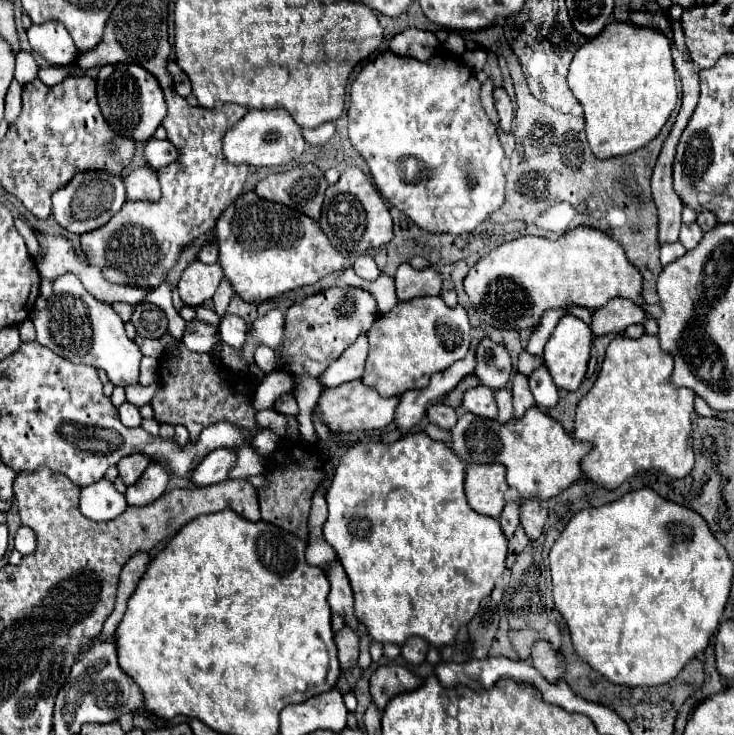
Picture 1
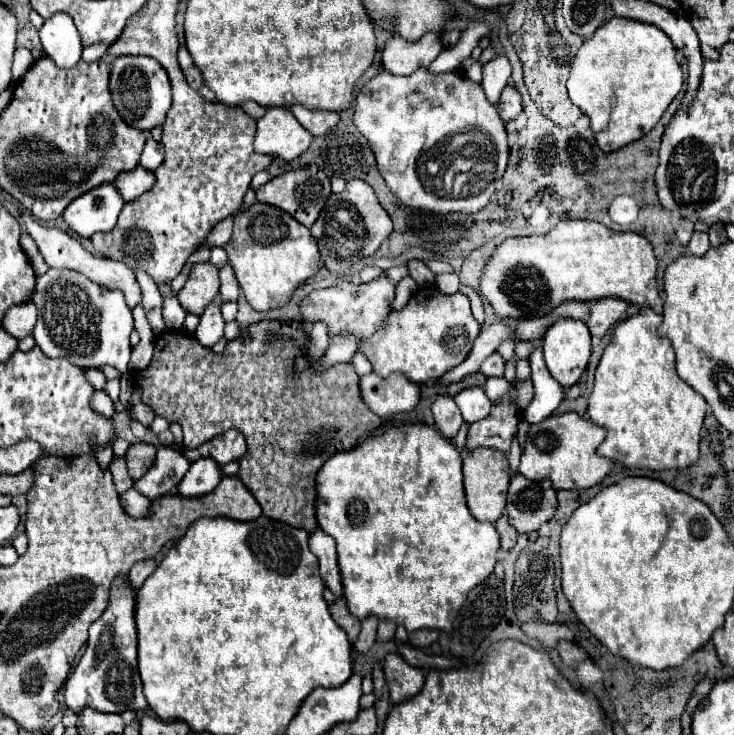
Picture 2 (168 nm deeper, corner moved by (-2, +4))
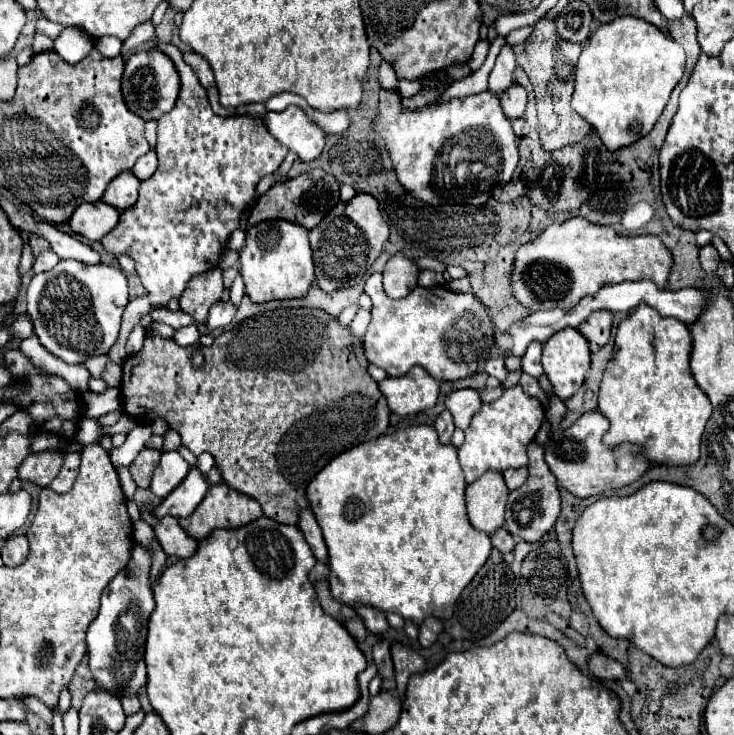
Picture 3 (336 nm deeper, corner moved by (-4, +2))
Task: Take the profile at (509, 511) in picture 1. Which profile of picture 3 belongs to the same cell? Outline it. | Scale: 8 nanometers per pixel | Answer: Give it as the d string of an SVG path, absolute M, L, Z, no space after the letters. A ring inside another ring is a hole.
M505 527L497 529L497 531L491 535L491 541L493 541L493 547L497 547L501 553L509 553L509 551L513 551L513 547L515 547L515 539L513 539L513 535L511 535Z

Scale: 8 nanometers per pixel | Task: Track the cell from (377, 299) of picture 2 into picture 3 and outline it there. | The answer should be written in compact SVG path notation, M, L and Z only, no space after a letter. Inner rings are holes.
M395 255L383 269L383 289L387 297L397 299L409 295L417 287L419 269L415 263L403 255Z

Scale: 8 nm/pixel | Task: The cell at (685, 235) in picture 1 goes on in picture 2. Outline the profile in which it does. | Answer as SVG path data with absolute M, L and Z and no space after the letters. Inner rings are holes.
M695 231L687 247L689 247L691 255L703 257L703 255L709 251L709 235L707 235L707 233L701 233L701 231Z

